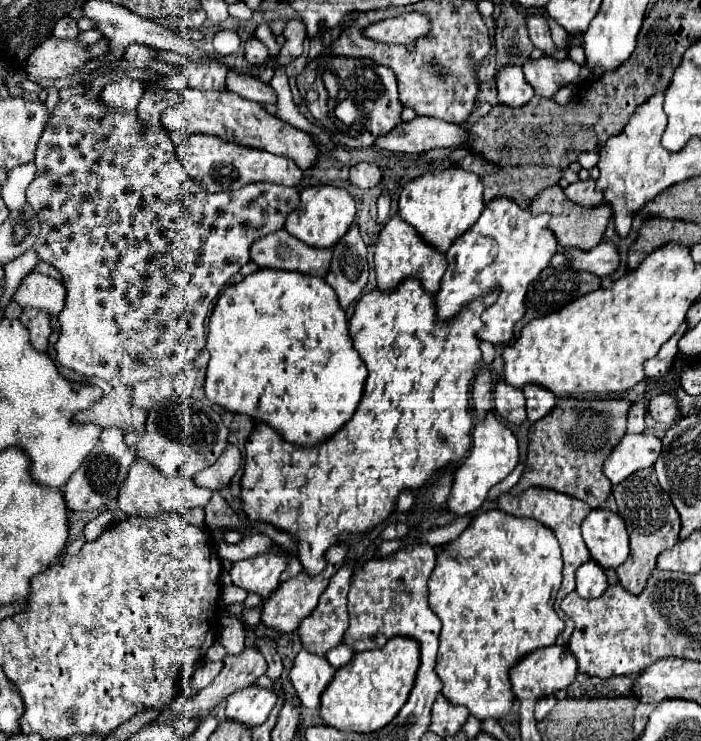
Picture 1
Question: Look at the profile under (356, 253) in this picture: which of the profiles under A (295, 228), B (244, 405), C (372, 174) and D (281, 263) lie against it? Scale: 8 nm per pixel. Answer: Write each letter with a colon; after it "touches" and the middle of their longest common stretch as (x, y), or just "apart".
A: touches (341, 238)
B: touches (335, 294)
C: apart
D: touches (330, 263)

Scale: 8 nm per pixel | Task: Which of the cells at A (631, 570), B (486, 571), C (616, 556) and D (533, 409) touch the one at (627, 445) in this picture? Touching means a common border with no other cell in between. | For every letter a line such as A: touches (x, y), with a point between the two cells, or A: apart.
A: touches (633, 473)
B: apart
C: apart
D: apart

